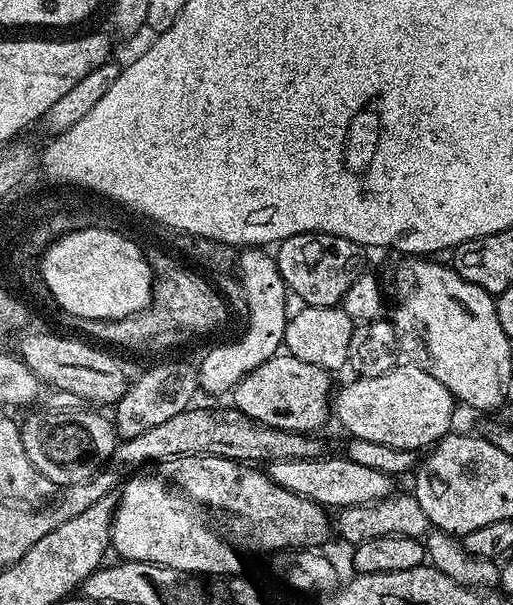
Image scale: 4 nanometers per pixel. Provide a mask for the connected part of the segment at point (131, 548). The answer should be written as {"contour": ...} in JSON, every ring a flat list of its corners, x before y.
{"contour":[[221,456,167,458,142,472,132,473,122,483,118,495,119,503,111,521,110,549,114,553,116,550,120,559,173,568,187,576,239,576,247,562,243,554,271,556,281,550,319,548,333,534,333,522,327,519,328,511,324,507,283,488,254,465]]}

